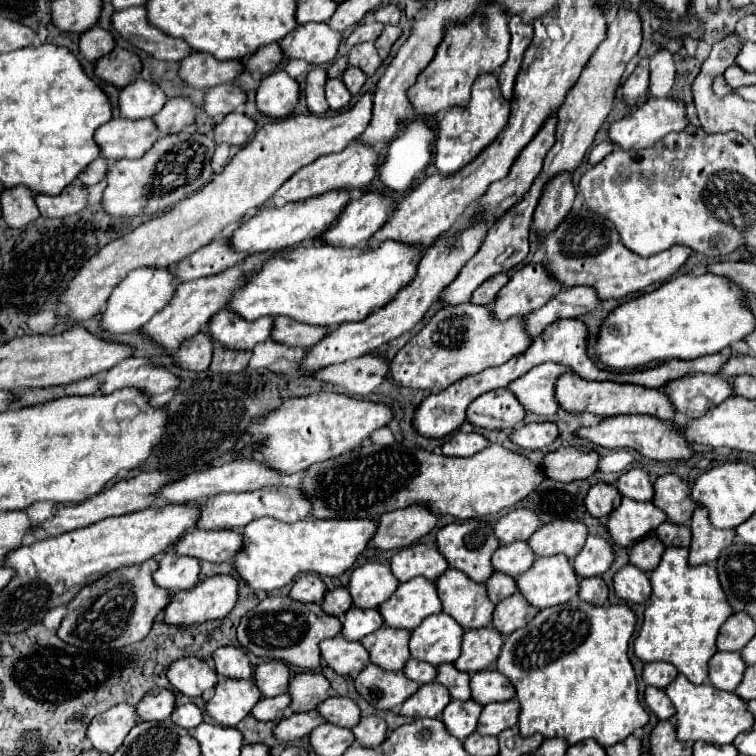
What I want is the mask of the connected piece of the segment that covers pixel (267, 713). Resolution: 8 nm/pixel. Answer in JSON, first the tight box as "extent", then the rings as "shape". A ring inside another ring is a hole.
{"extent":[251,695,289,721],"shape":[[[279,695],[271,699],[259,699],[257,705],[251,709],[251,715],[257,721],[279,721],[289,705],[289,695]]]}

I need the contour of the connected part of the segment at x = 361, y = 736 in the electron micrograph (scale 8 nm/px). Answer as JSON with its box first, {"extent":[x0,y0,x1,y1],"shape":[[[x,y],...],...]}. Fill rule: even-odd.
{"extent":[351,717,387,747],"shape":[[[361,717],[361,721],[351,729],[355,735],[355,741],[361,747],[379,747],[381,741],[387,735],[387,725],[383,719],[379,717]]]}

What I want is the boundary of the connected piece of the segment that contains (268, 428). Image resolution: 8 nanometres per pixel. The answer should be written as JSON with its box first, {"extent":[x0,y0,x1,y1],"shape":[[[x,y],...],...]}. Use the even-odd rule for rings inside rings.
{"extent":[249,391,393,475],"shape":[[[321,391],[285,401],[279,409],[265,415],[261,423],[253,423],[249,427],[249,433],[253,443],[263,441],[265,447],[261,453],[265,455],[269,467],[291,475],[309,469],[313,463],[327,461],[355,449],[365,439],[369,439],[373,431],[387,427],[391,419],[393,409],[385,403]]]}

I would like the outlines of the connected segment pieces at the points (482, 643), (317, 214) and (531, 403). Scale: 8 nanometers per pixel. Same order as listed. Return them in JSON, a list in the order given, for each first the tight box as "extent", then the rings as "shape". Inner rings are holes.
[{"extent":[453,625,503,673],"shape":[[[489,625],[473,631],[465,631],[461,643],[461,657],[453,663],[459,671],[477,673],[495,663],[503,645],[503,637]]]},{"extent":[231,189,351,253],"shape":[[[345,189],[323,193],[321,197],[313,197],[309,201],[295,201],[285,207],[263,207],[257,211],[255,217],[251,217],[247,223],[237,227],[231,235],[231,245],[237,251],[249,251],[249,253],[261,253],[261,251],[275,251],[281,247],[291,247],[301,241],[313,241],[321,237],[323,231],[327,231],[333,225],[333,219],[343,213],[347,203],[351,201],[351,193]]]},{"extent":[507,363,571,417],"shape":[[[559,363],[537,365],[537,369],[531,369],[517,381],[511,381],[507,389],[515,393],[515,397],[521,401],[521,405],[527,411],[541,417],[551,417],[559,409],[559,403],[555,397],[555,383],[559,375],[569,371],[571,371],[569,367]]]}]

